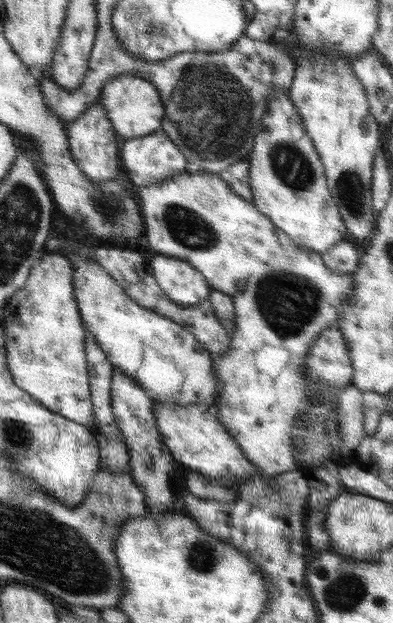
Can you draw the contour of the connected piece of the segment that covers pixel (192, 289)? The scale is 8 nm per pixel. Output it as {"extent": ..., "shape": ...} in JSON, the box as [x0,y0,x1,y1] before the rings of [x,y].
{"extent":[151,254,213,305],"shape":[[[161,254],[155,256],[151,264],[156,284],[176,303],[182,305],[202,303],[213,290],[203,274],[186,261]]]}

